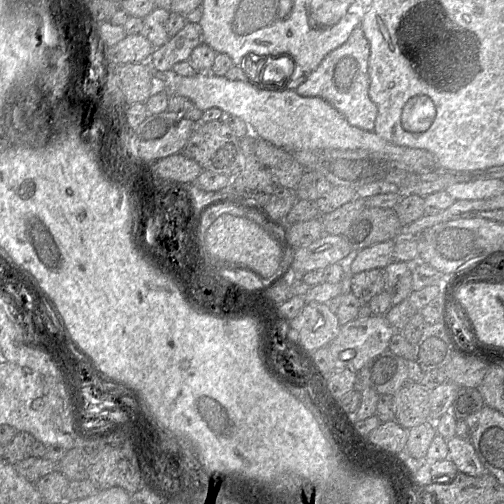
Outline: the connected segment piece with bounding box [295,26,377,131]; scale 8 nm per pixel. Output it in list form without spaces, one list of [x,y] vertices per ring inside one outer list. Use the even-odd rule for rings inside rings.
[[[358,26],[344,44],[324,57],[318,67],[295,91],[300,96],[323,98],[336,108],[351,125],[365,131],[374,131],[377,106],[369,97],[369,56],[369,43],[361,27]]]

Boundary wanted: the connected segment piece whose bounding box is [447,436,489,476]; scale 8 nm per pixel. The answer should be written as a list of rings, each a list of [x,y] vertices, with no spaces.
[[[455,436],[447,441],[447,447],[448,459],[455,464],[458,472],[469,476],[483,476],[489,473],[469,440]]]

